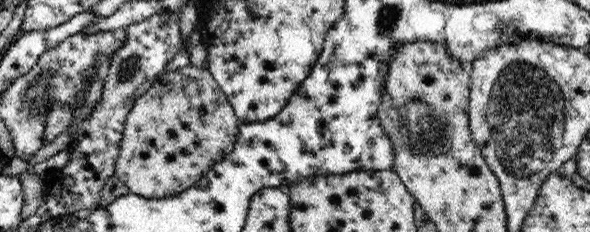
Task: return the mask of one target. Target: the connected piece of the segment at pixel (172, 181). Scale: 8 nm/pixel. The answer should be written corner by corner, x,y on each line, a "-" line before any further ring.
190,65
176,68
165,79
154,82
147,92
135,100
134,107
126,114
126,118
121,150
114,164
114,176
132,194
158,199
181,194
196,186
217,162
233,151
241,124
212,74
205,68

